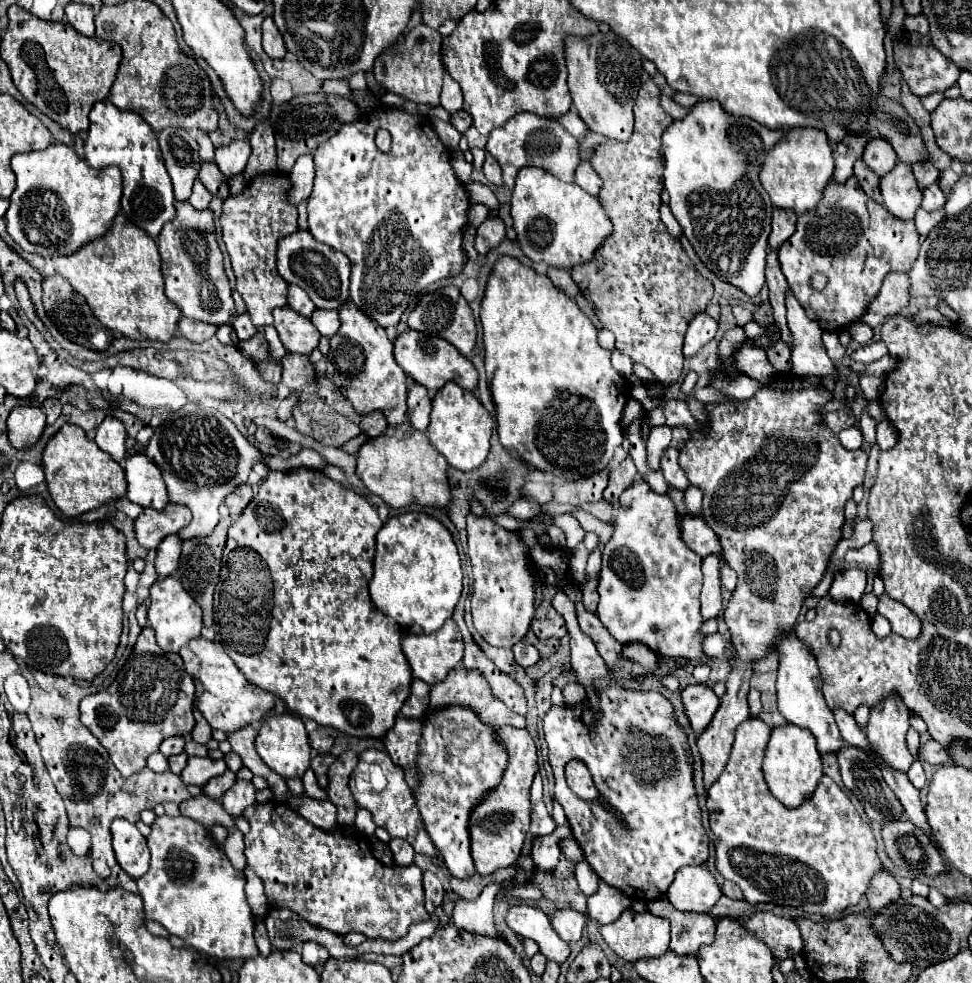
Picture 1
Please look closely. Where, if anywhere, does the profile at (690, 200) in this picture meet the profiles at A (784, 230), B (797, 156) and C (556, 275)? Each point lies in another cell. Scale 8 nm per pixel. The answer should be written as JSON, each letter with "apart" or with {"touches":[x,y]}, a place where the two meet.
{"A":{"touches":[770,229]},"B":{"touches":[762,167]},"C":"apart"}

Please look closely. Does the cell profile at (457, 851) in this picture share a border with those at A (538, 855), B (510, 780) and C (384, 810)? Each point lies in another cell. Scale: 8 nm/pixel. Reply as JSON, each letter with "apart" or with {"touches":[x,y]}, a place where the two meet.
{"A":"apart","B":{"touches":[483,796]},"C":{"touches":[424,827]}}

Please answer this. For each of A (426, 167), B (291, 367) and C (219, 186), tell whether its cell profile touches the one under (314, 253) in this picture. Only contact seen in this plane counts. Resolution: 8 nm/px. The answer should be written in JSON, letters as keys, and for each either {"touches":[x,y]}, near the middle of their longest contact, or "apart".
{"A":{"touches":[340,252]},"B":"apart","C":"apart"}

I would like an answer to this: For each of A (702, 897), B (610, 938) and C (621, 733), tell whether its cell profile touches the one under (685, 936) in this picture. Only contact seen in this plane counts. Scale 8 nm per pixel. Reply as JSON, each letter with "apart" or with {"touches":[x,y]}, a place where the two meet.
{"A":{"touches":[683,910]},"B":{"touches":[667,923]},"C":{"touches":[654,899]}}

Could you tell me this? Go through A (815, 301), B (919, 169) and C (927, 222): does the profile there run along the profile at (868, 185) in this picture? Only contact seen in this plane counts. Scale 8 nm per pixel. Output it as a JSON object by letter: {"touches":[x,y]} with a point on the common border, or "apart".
{"A":{"touches":[866,192]},"B":"apart","C":"apart"}

